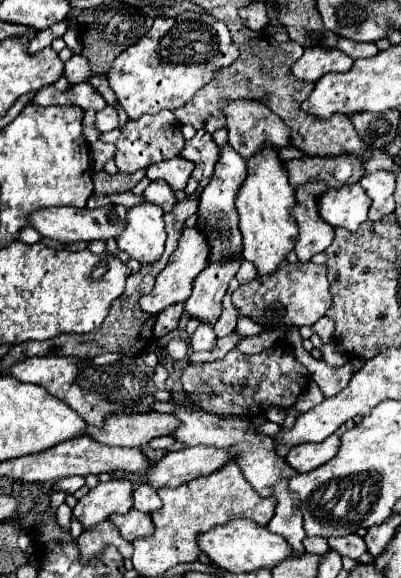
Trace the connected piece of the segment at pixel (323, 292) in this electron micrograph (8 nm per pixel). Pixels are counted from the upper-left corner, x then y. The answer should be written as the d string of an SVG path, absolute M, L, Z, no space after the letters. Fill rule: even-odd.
M282 261L280 267L270 275L256 275L250 283L240 285L232 293L232 303L240 311L240 317L248 317L254 323L266 327L272 325L314 325L330 307L330 281L326 277L326 265L316 263L290 263Z

